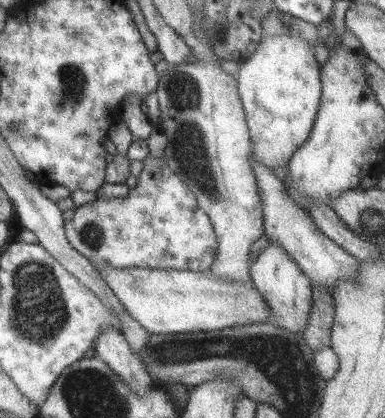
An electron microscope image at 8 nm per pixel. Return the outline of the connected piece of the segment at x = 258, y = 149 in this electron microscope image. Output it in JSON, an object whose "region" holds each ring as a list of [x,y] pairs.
{"region":[[[265,33],[254,52],[241,62],[237,87],[249,129],[251,154],[265,167],[280,172],[309,139],[321,103],[321,69],[308,43],[298,35],[286,33]]]}

